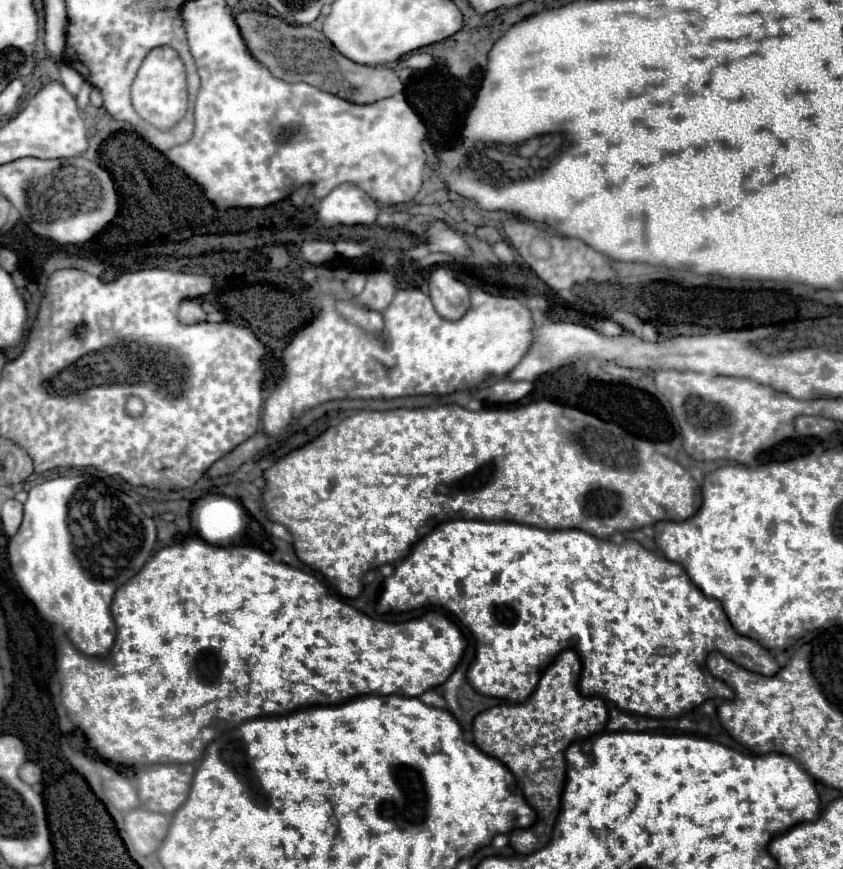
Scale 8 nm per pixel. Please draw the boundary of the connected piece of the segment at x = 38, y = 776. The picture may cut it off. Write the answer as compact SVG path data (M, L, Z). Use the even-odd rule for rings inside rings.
M24 763L22 769L20 769L20 779L28 785L34 785L34 783L40 783L42 781L42 769L36 765L36 763Z

